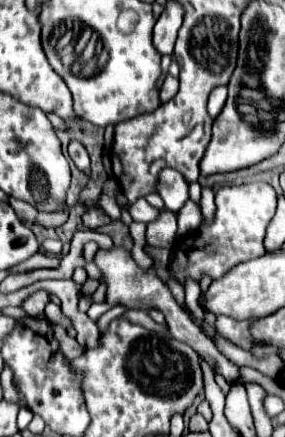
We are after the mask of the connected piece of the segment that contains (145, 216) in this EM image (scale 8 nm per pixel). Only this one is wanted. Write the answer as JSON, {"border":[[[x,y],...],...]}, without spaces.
{"border":[[[145,197],[137,199],[137,201],[129,207],[131,217],[133,217],[135,221],[141,221],[141,223],[151,223],[151,221],[159,219],[163,211],[165,211],[165,209],[157,209],[157,207],[153,207],[151,203],[147,203]]]}

